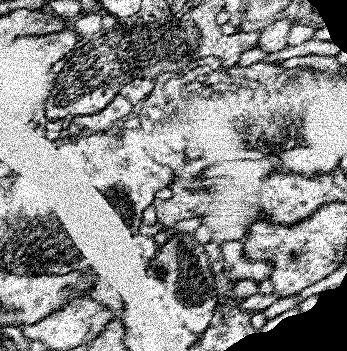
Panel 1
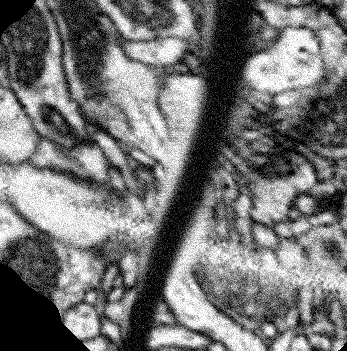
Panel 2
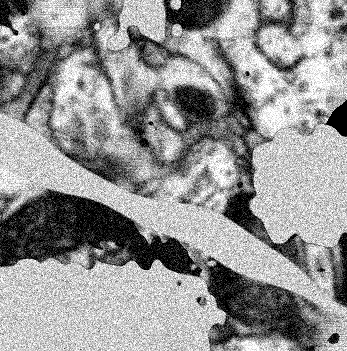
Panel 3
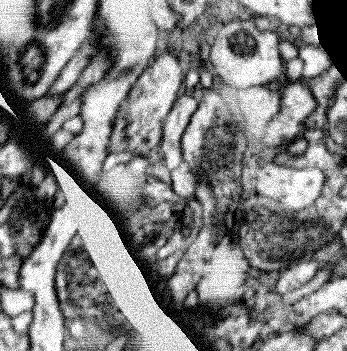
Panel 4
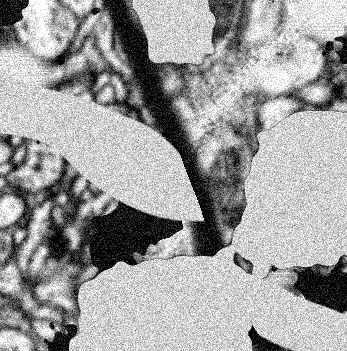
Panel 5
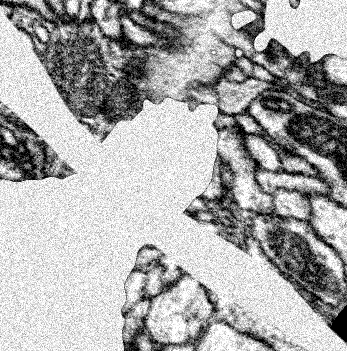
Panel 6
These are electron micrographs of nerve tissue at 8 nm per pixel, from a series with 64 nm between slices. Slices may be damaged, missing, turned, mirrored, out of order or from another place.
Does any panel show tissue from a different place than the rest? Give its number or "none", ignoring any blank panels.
3

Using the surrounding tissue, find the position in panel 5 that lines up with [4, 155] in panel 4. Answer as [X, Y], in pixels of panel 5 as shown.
[24, 176]

